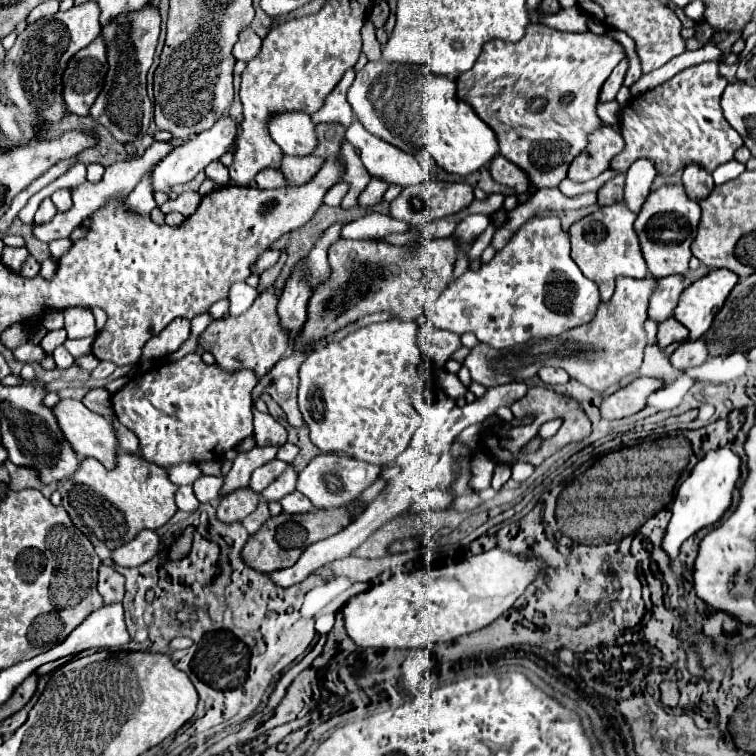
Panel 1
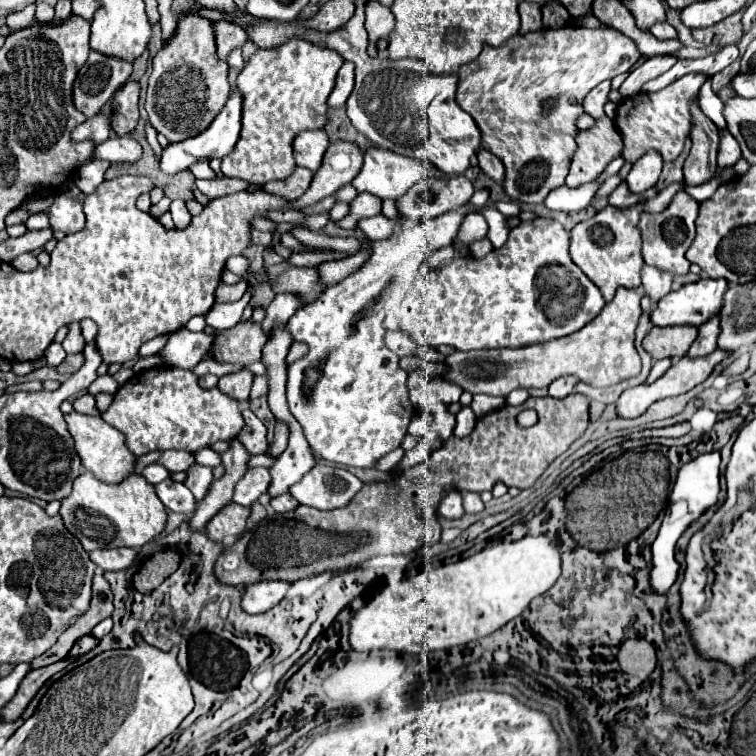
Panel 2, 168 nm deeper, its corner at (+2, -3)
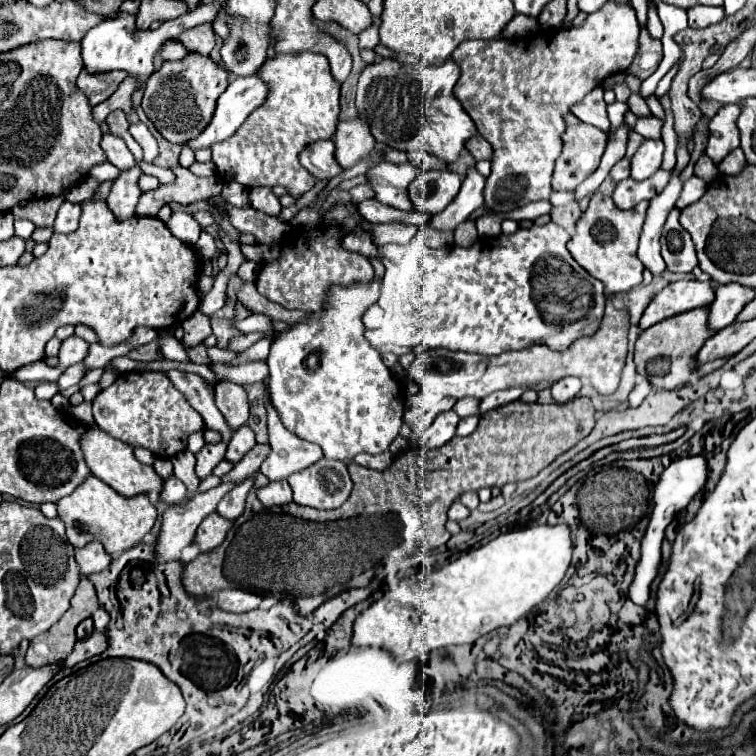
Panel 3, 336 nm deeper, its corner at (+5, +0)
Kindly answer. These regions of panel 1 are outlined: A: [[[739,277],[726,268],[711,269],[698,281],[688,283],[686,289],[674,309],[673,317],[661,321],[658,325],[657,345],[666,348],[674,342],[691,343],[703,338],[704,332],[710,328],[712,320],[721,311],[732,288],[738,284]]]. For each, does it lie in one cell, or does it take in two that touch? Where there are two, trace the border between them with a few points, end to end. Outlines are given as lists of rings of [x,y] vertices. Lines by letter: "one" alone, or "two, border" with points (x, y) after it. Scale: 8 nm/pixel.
A: two, border (673, 317), (688, 331), (683, 341)

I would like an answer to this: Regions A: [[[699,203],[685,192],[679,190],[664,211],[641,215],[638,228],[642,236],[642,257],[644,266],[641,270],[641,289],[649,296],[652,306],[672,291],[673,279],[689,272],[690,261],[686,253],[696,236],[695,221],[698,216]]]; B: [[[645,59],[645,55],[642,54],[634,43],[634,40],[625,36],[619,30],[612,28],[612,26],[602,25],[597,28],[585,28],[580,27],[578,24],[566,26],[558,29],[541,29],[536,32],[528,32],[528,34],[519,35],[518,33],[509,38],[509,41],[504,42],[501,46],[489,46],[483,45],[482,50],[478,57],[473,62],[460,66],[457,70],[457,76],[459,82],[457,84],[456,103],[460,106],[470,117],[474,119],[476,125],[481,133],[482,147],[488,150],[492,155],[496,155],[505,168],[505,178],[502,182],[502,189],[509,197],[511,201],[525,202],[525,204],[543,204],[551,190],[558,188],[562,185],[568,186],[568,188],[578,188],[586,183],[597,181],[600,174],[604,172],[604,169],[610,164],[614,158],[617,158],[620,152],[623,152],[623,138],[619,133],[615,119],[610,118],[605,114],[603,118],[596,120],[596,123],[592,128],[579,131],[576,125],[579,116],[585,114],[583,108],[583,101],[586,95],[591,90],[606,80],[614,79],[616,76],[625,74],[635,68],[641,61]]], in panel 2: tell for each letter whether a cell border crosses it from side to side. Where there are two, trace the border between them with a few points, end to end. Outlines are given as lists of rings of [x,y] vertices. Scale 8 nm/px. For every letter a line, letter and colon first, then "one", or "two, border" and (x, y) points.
A: two, border (644, 263), (666, 270), (674, 277)
B: two, border (579, 131), (574, 138), (576, 147), (571, 155), (568, 171), (564, 178), (565, 184)

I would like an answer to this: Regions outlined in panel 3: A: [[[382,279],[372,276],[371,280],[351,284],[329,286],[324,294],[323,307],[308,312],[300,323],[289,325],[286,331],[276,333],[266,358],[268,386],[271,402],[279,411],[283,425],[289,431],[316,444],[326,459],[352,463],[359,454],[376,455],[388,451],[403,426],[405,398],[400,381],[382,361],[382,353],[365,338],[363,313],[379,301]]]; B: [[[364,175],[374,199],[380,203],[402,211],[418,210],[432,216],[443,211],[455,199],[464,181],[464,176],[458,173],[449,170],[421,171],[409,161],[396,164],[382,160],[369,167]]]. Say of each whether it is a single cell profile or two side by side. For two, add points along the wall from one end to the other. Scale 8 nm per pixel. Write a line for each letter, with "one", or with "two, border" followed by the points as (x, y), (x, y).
A: one
B: two, border (422, 172), (407, 186), (409, 202), (414, 209)

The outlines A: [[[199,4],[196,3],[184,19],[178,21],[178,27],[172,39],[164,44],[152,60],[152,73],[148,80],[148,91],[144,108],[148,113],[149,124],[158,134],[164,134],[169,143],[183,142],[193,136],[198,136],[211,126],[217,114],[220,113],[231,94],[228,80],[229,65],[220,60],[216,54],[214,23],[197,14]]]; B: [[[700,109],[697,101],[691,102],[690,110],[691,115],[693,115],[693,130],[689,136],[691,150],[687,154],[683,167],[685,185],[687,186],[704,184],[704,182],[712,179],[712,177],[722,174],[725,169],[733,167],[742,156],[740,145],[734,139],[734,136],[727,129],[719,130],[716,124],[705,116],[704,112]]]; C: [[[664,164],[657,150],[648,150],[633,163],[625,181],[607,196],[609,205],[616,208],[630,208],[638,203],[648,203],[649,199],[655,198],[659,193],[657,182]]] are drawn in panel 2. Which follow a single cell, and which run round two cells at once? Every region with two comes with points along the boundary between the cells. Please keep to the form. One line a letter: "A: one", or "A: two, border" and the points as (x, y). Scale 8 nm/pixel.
A: one
B: two, border (719, 130), (714, 171), (716, 174)
C: two, border (625, 180), (627, 187), (633, 193), (641, 193), (650, 186), (656, 185)

